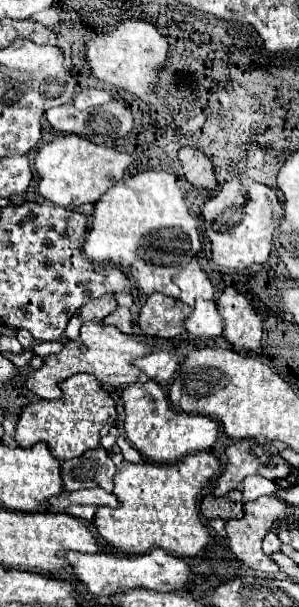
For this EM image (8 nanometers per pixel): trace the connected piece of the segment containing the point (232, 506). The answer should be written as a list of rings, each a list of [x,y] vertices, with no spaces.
[[[233,490],[225,496],[219,496],[219,498],[207,494],[201,500],[199,510],[207,520],[213,520],[213,518],[221,518],[221,520],[239,518],[241,512],[243,512],[243,496],[241,496],[239,490]]]

